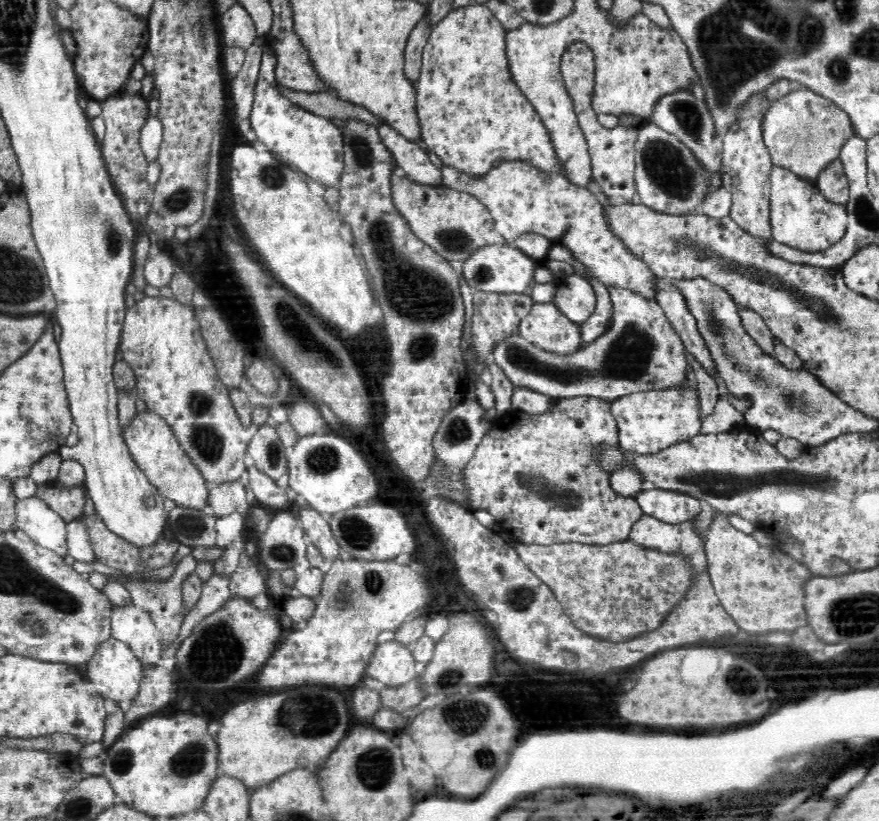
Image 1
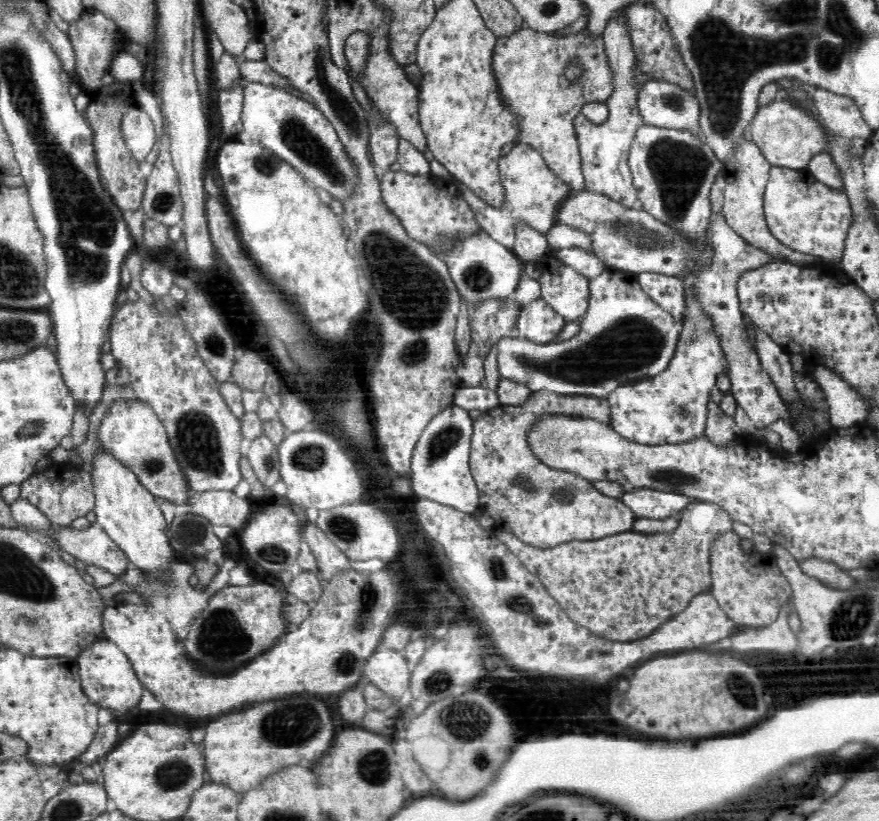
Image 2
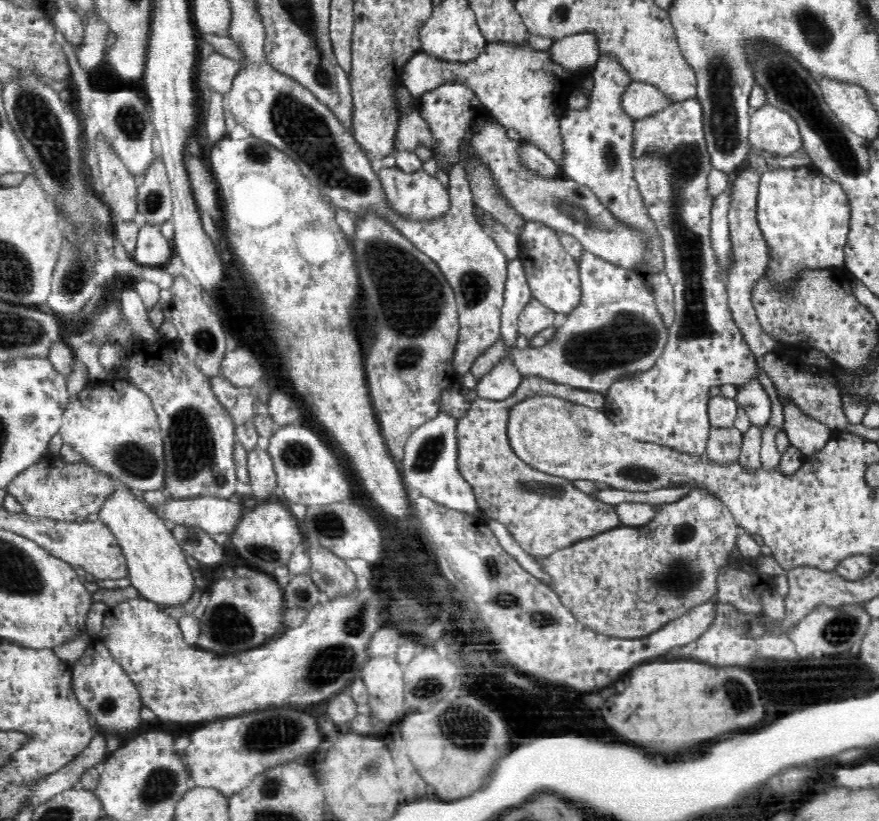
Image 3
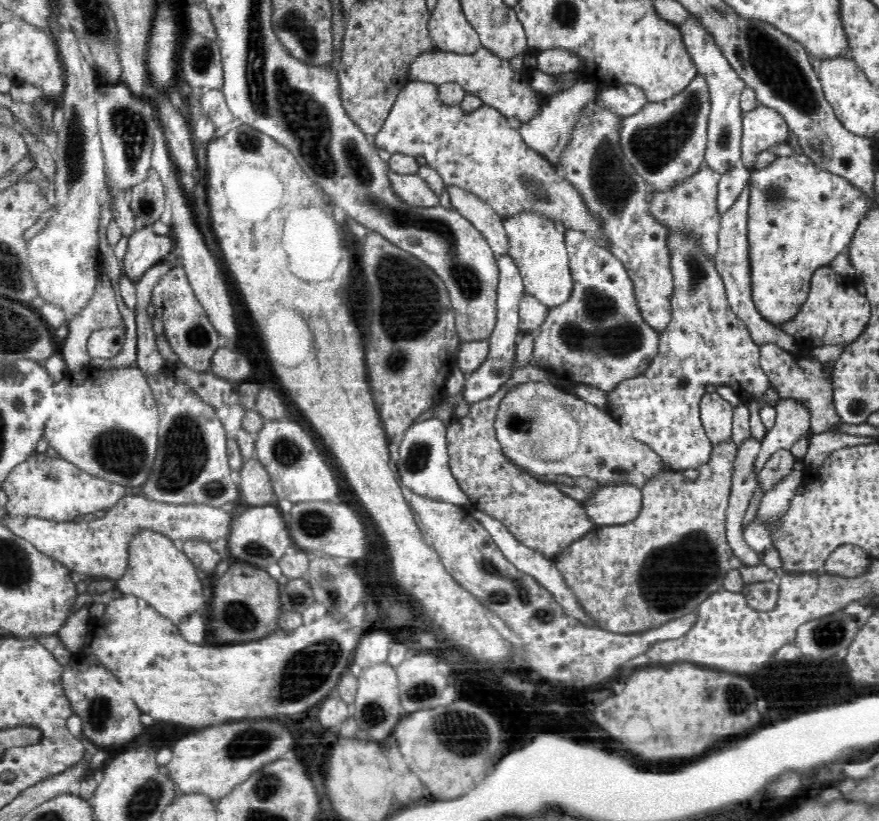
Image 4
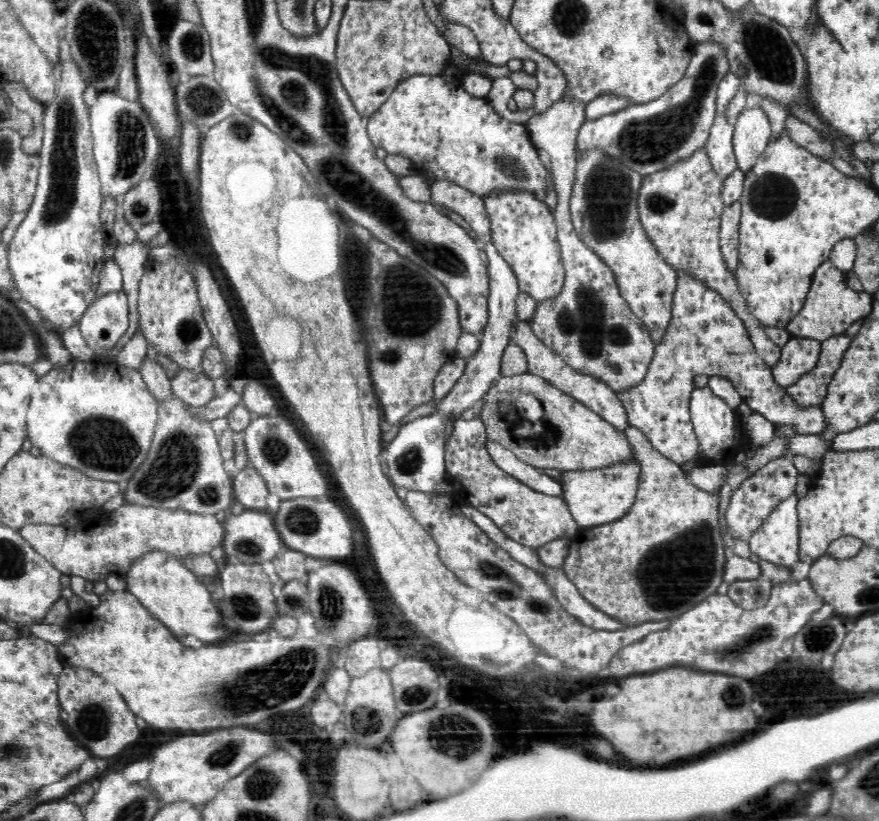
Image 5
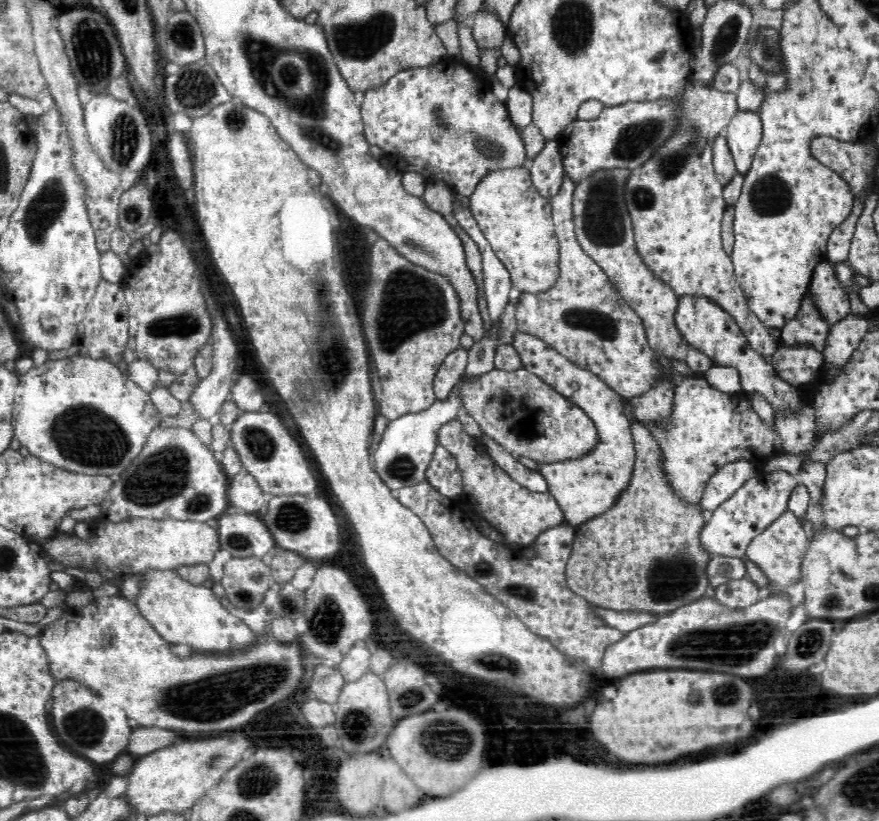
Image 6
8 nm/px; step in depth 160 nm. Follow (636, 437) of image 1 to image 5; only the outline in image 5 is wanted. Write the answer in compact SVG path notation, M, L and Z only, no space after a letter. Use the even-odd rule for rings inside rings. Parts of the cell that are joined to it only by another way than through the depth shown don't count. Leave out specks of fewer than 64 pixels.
M699 42L695 49L685 75L663 97L634 103L626 110L584 122L576 134L577 158L586 149L602 147L608 156L619 159L630 171L645 176L672 169L704 148L717 116L717 86L730 73L730 68L721 46ZM684 267L677 268L677 275L671 321L661 343L655 346L655 355L646 377L636 386L626 387L617 393L621 404L624 405L629 426L640 429L645 440L652 444L652 448L656 449L656 452L680 466L704 458L702 446L699 446L698 435L691 423L690 411L691 394L696 388L694 377L703 374L707 377L720 377L732 381L738 394L753 412L765 416L775 425L787 424L798 434L819 434L826 430L827 422L825 422L825 416L820 407L800 407L798 403L794 403L790 399L790 394L786 393L784 387L775 383L772 368L756 352L745 322L735 313L731 303L718 291L708 287L702 279L695 278Z

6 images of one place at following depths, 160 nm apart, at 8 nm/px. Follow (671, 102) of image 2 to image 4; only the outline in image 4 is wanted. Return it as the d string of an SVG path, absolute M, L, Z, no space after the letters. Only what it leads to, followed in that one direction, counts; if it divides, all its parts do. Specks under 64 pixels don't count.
M610 84L598 93L598 98L607 104L608 111L620 117L630 117L648 104L644 91L632 84Z

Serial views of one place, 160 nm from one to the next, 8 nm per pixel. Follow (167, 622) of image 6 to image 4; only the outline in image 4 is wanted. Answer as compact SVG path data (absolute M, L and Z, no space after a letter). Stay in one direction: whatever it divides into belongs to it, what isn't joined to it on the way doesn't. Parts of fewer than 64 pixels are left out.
M140 529L131 535L128 558L127 572L123 578L116 580L115 589L120 593L144 599L158 614L169 618L175 625L180 624L184 616L196 613L207 620L207 603L196 575L196 567L183 553L179 543L155 529Z

